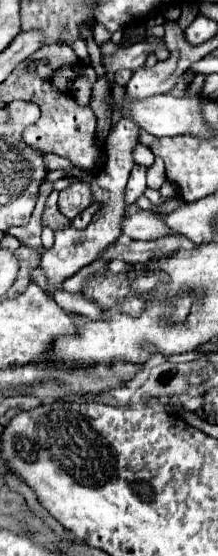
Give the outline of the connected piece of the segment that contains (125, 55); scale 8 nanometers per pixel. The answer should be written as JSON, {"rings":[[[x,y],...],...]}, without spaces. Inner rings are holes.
{"rings":[[[135,43],[129,47],[119,47],[113,55],[101,55],[101,65],[105,67],[105,71],[119,71],[119,69],[137,69],[145,65],[147,53],[155,51],[157,43]]]}

